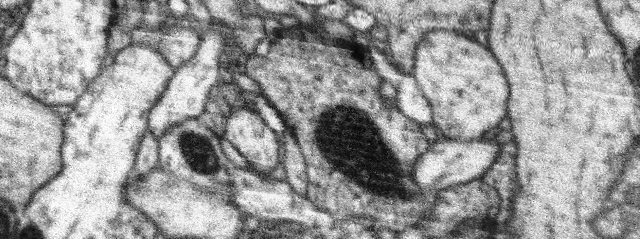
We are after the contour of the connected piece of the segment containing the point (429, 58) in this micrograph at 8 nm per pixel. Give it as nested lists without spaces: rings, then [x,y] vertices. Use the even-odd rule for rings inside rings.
[[[450,30],[434,31],[434,35],[420,45],[422,51],[419,46],[416,65],[410,73],[430,103],[432,125],[441,132],[441,137],[464,142],[481,139],[488,129],[506,117],[508,82],[486,47]]]

